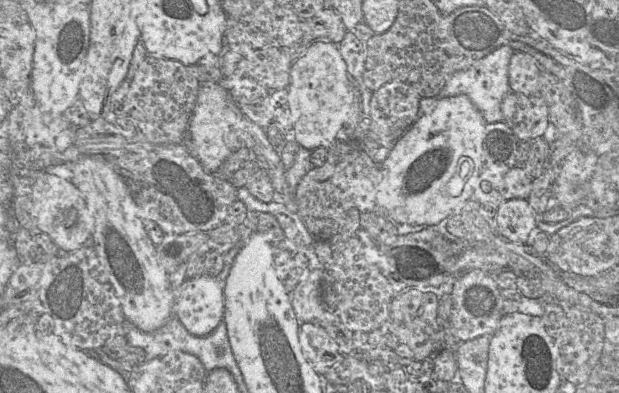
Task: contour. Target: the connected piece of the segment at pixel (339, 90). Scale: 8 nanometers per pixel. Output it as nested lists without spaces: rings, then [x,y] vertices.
[[[312,42],[309,44],[296,61],[292,62],[287,90],[292,114],[292,128],[295,142],[299,146],[311,151],[318,147],[328,148],[339,137],[343,137],[346,120],[357,95],[357,90],[348,79],[346,64],[334,42]]]

